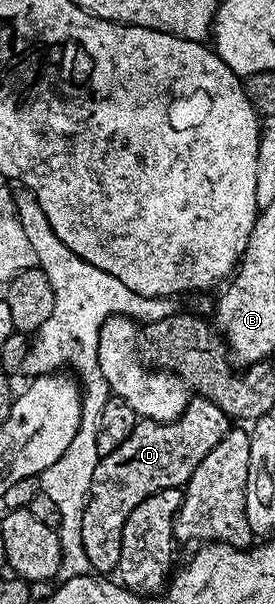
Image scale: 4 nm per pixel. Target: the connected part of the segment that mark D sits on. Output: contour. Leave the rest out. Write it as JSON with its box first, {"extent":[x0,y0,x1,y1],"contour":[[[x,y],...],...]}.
{"extent":[83,396,231,575],"contour":[[[194,396],[187,403],[185,413],[179,415],[174,421],[150,421],[148,419],[138,420],[137,426],[111,451],[111,455],[100,458],[95,467],[95,475],[91,479],[89,488],[89,499],[85,503],[83,511],[83,547],[87,550],[89,568],[94,574],[109,575],[116,570],[119,563],[119,547],[123,535],[123,523],[127,523],[127,515],[143,503],[155,491],[160,489],[181,489],[191,479],[195,467],[203,463],[203,455],[223,439],[223,435],[231,427],[231,418],[221,410],[215,403],[211,403],[206,397]]]}

